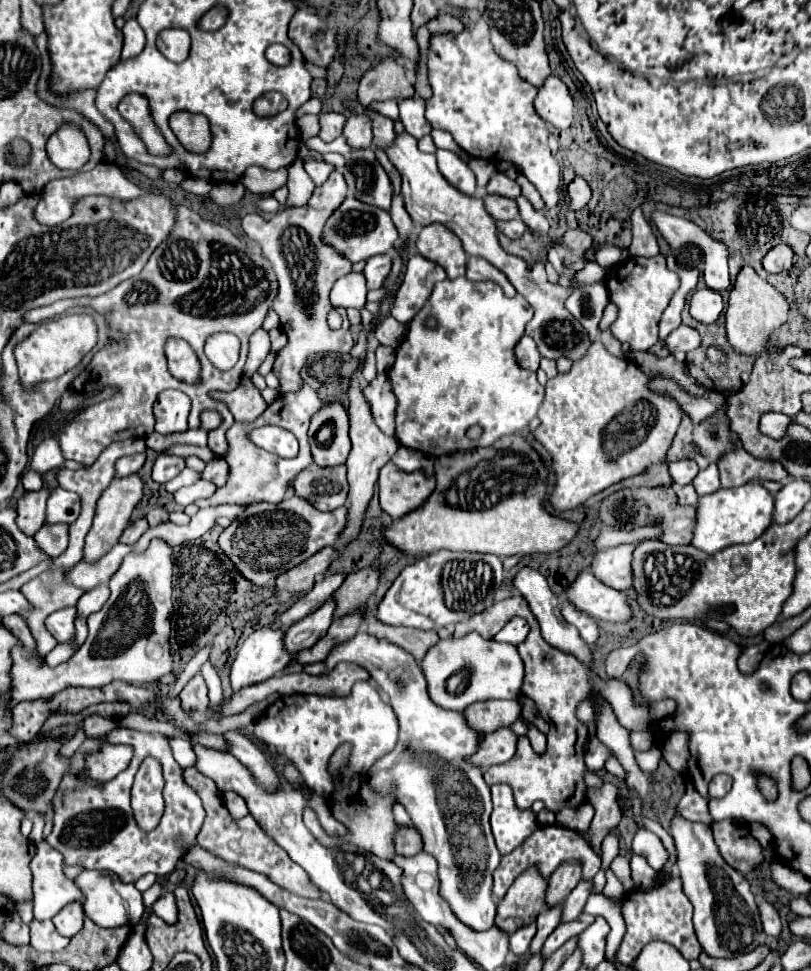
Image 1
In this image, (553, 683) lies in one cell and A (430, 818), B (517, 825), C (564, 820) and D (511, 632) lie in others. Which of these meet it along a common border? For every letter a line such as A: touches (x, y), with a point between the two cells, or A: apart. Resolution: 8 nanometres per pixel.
A: touches (485, 780)
B: touches (512, 795)
C: touches (572, 807)
D: touches (527, 623)

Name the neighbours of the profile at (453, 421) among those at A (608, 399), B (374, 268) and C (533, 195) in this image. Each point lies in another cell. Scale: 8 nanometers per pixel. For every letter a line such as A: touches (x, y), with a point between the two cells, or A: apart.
A: touches (543, 401)
B: apart
C: apart

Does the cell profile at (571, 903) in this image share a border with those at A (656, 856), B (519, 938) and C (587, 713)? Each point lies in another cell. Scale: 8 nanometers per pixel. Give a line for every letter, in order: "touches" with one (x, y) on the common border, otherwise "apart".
A: apart
B: apart
C: apart

